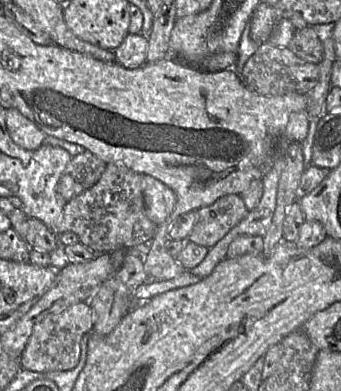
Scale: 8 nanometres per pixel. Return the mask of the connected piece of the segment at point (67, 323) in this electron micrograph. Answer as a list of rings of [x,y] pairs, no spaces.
[[[80,302],[49,314],[35,325],[21,356],[21,368],[36,372],[52,372],[74,368],[80,357],[81,340],[94,326],[94,313],[89,302]]]

